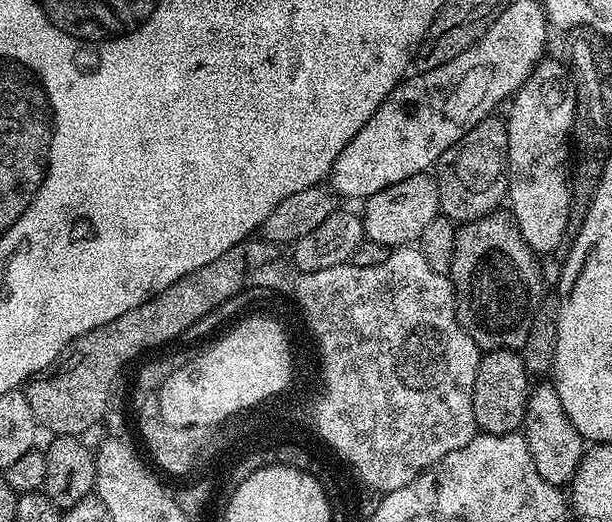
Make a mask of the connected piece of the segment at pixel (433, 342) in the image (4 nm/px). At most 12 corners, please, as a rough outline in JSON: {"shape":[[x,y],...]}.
{"shape":[[419,246],[295,276],[320,428],[379,493],[478,433]]}

